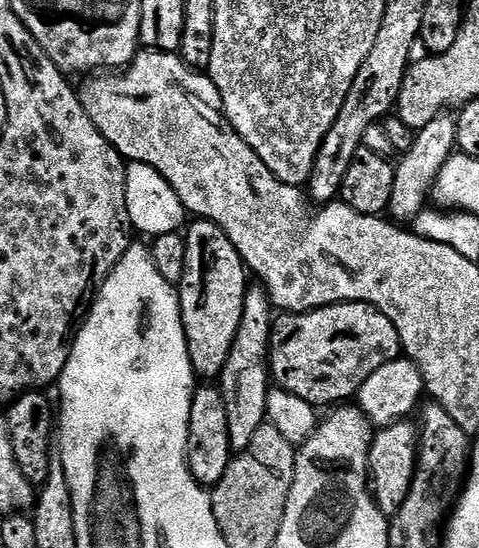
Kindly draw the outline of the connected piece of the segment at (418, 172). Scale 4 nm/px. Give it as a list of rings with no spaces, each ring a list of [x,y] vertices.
[[[449,114],[437,117],[424,128],[414,133],[412,148],[402,153],[395,164],[395,181],[393,182],[393,198],[389,209],[389,216],[395,222],[411,222],[429,204],[429,193],[435,184],[437,174],[441,174],[441,166],[457,148],[457,123]]]

